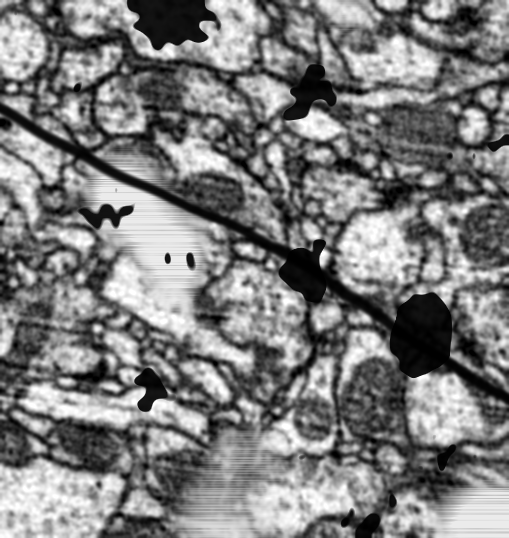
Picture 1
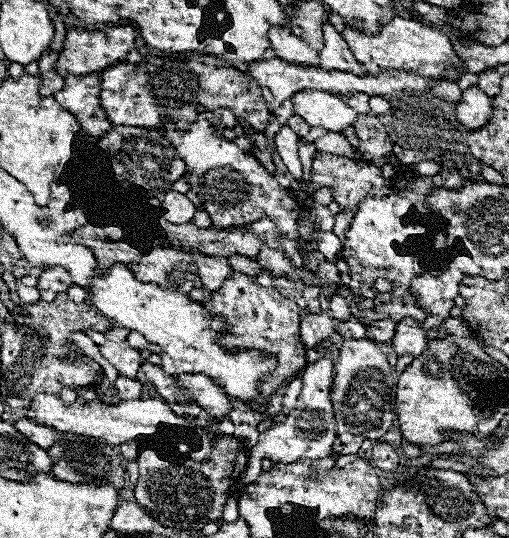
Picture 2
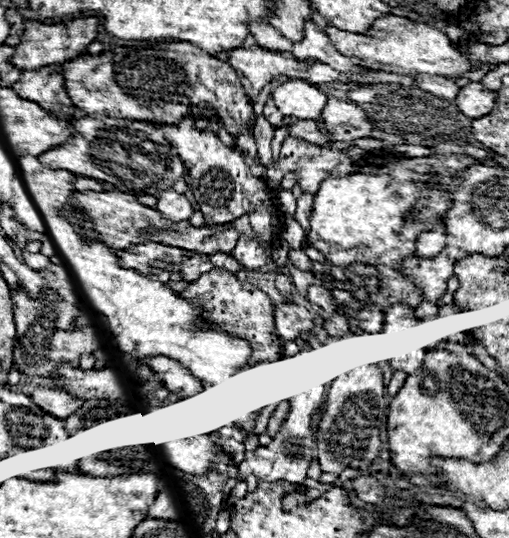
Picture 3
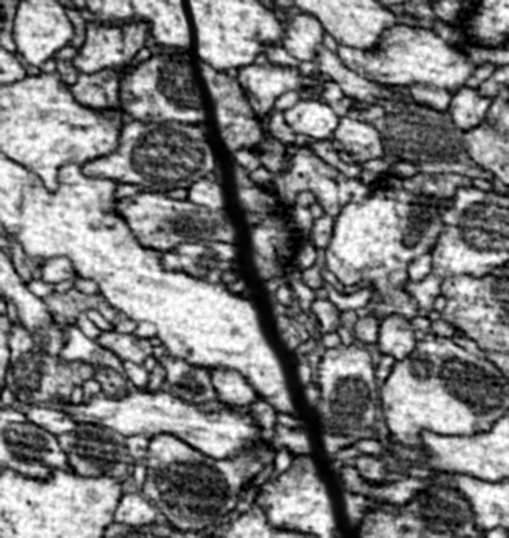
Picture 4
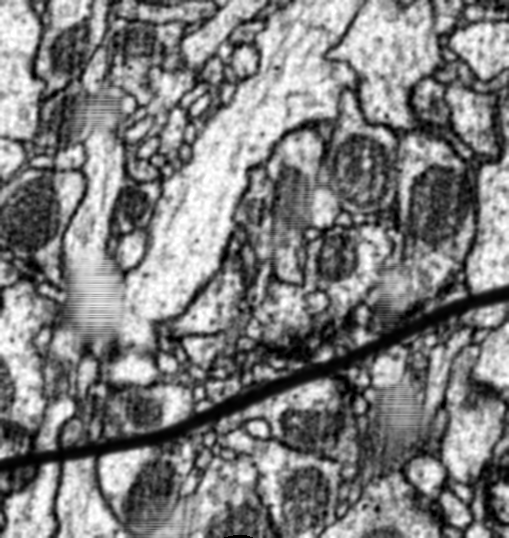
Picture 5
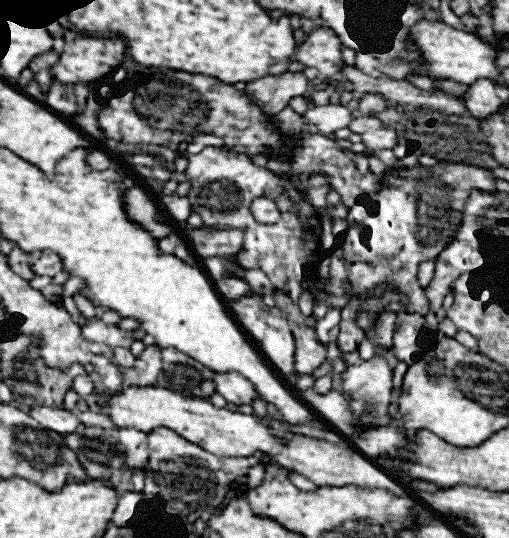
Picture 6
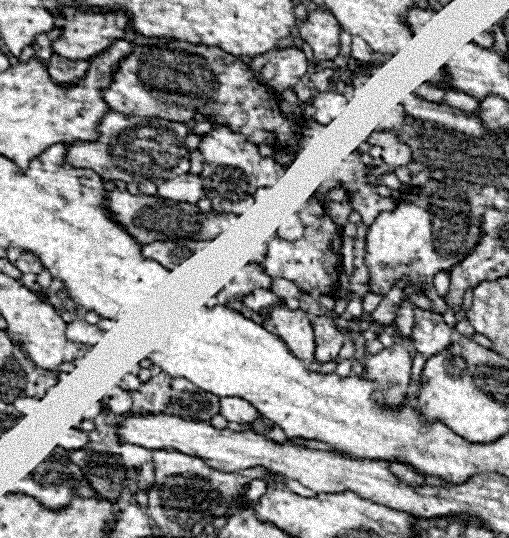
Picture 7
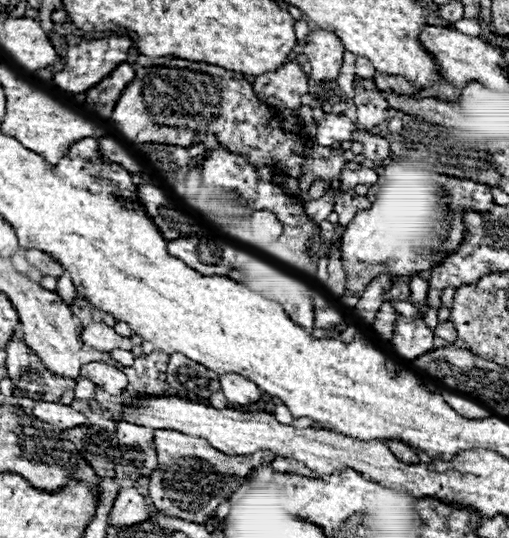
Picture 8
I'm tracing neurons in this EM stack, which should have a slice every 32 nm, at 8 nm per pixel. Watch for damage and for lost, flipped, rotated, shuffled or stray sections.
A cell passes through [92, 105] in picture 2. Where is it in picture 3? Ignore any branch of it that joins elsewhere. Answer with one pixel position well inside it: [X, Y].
[43, 87]

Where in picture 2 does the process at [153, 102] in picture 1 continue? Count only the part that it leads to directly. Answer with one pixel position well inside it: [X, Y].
[142, 95]

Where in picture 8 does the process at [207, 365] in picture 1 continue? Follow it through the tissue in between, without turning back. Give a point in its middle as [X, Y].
[239, 389]

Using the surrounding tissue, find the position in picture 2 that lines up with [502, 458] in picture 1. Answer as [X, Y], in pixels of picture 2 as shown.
[484, 456]

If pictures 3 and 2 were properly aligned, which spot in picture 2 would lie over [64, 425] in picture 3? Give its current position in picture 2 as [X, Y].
[49, 453]

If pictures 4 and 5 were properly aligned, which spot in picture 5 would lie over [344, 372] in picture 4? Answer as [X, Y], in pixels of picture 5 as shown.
[168, 405]

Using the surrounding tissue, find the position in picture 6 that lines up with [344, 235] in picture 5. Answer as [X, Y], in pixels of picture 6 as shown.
[195, 190]

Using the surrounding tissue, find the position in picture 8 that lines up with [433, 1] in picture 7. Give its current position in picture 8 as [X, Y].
[442, 18]

